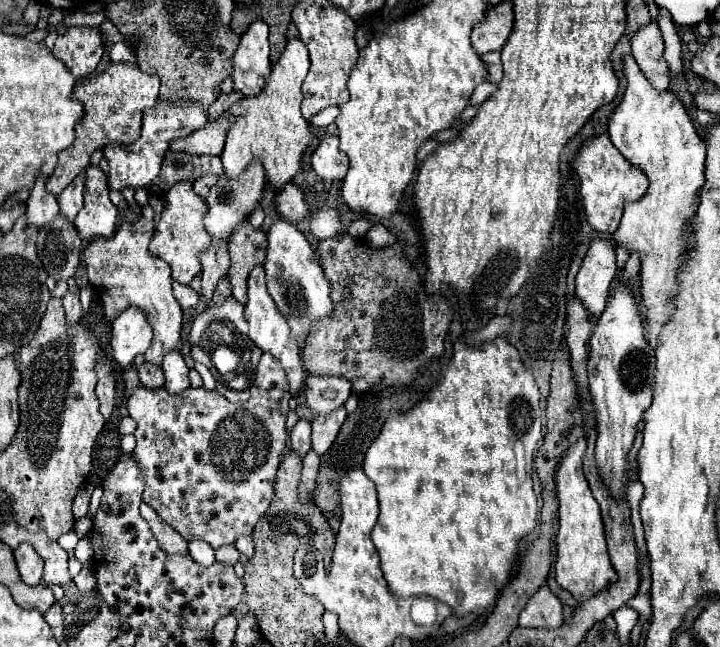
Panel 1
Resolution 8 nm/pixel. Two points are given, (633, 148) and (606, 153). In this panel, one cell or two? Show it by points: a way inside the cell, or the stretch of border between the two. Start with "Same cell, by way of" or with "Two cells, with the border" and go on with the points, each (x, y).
Two cells, with the border (606, 132), (609, 133), (610, 140), (619, 150), (619, 153), (632, 166), (645, 172), (649, 180), (646, 194), (637, 202), (627, 203), (624, 206)

